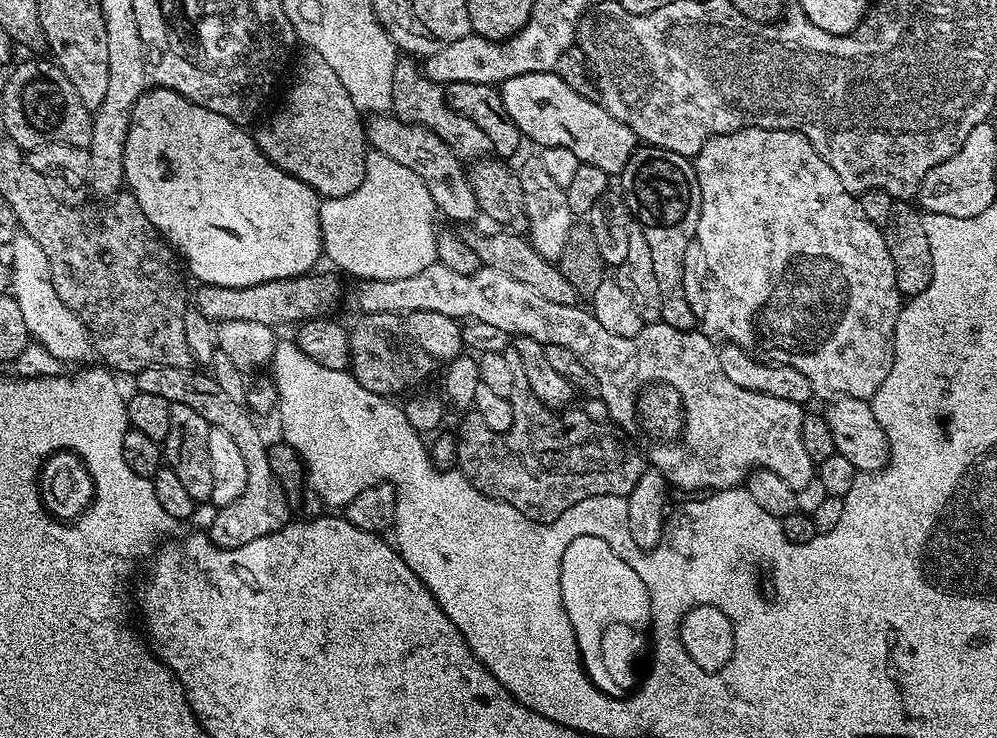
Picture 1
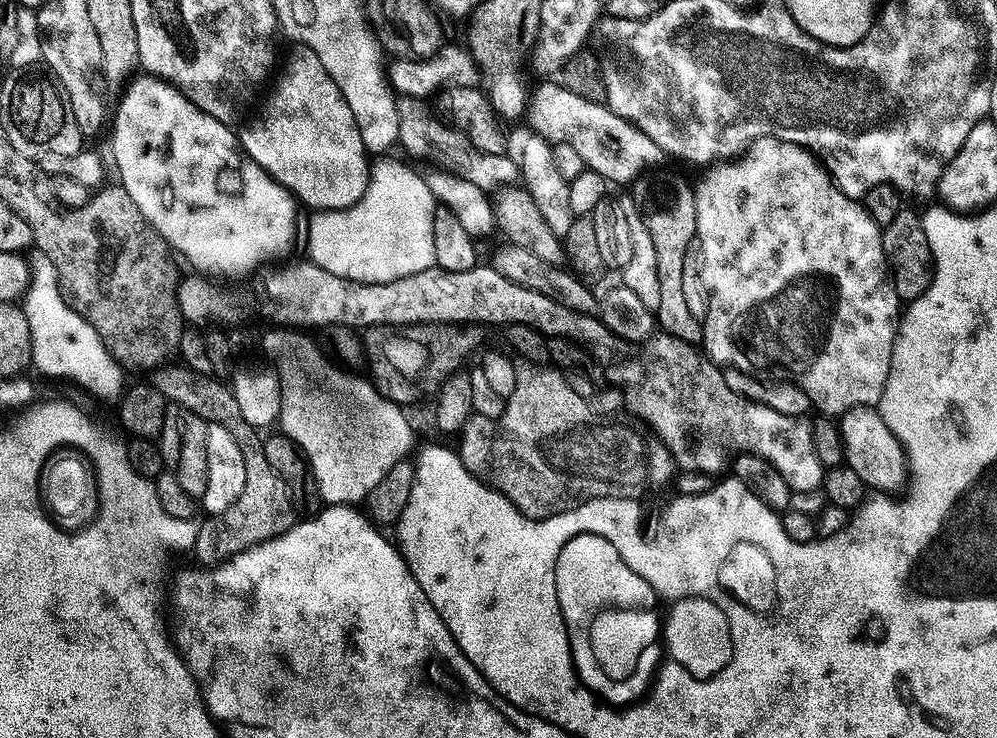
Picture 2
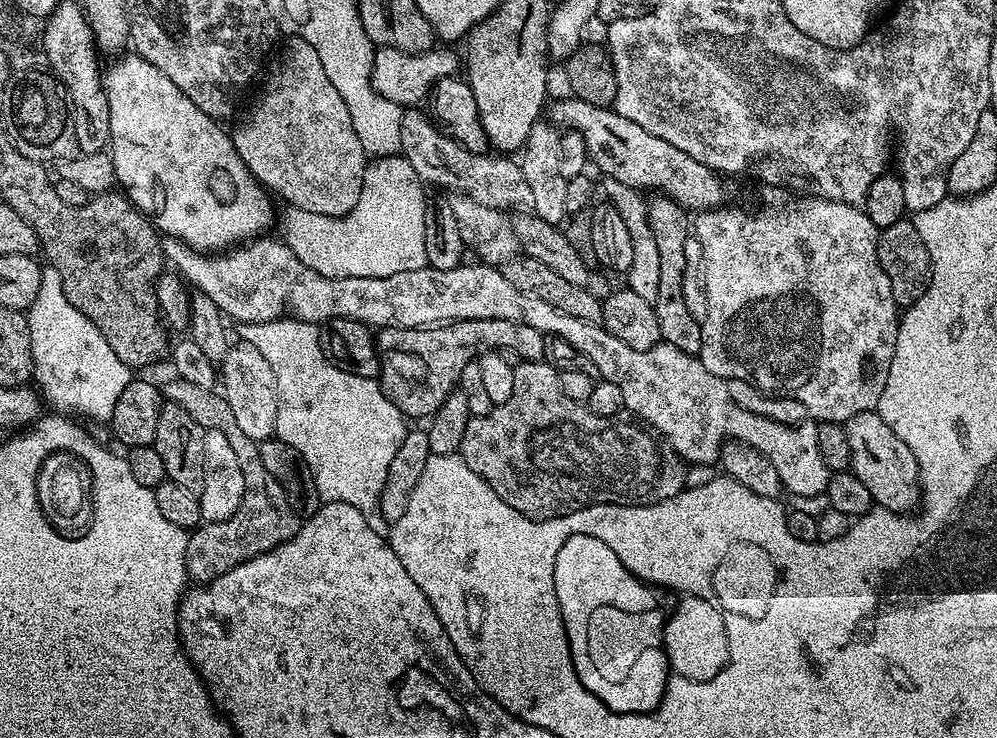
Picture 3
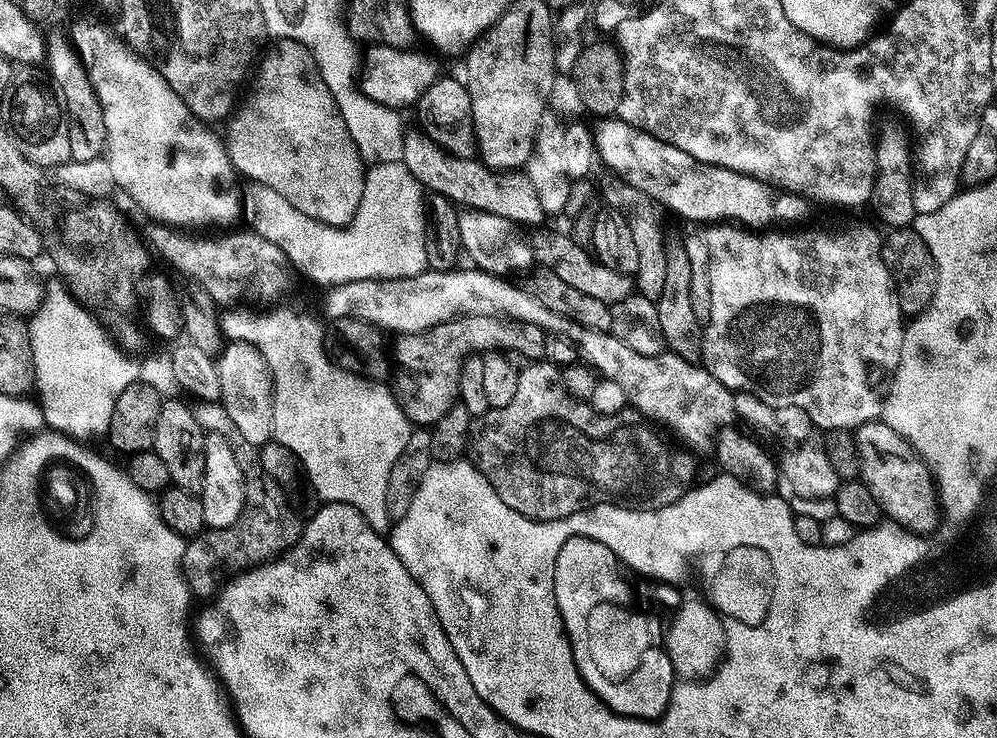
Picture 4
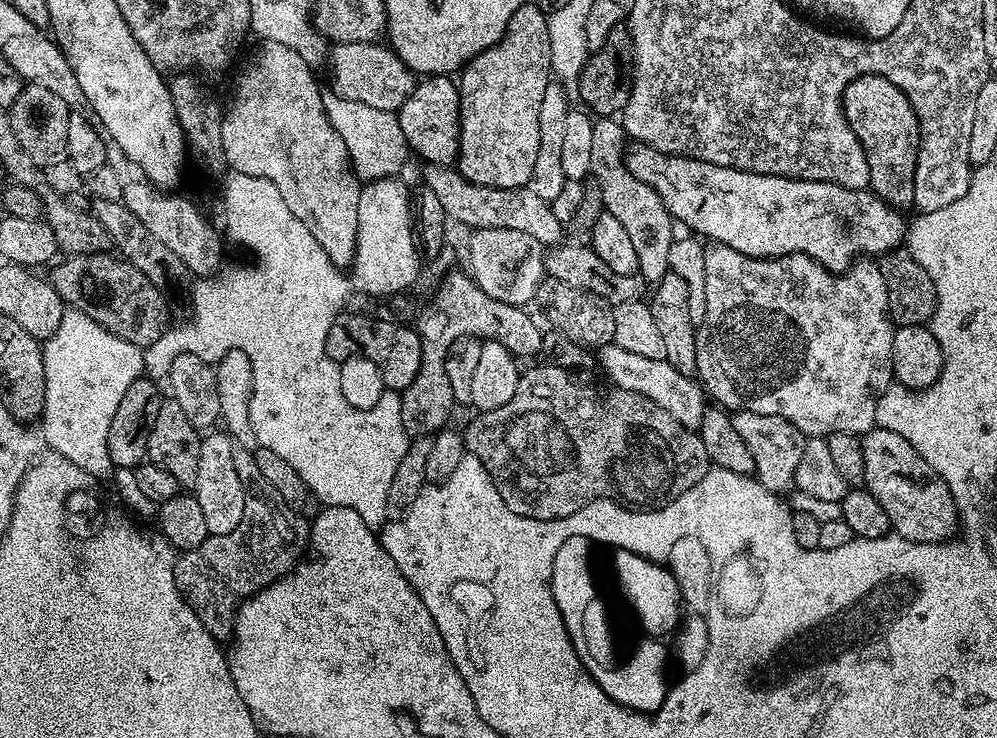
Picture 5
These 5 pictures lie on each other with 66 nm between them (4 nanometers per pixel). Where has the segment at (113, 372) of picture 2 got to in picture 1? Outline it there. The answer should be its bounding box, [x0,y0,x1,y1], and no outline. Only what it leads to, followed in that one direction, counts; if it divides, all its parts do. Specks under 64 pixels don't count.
[10,230,93,360]

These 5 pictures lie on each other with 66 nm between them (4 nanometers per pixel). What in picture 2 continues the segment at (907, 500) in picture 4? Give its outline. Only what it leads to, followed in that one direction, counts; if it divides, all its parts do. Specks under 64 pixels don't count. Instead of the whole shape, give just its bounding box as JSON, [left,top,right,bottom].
[839,406,908,490]

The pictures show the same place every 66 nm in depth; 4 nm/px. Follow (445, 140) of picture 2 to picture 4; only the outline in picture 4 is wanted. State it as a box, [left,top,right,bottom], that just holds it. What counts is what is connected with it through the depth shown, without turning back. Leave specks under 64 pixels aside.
[402,130,546,226]

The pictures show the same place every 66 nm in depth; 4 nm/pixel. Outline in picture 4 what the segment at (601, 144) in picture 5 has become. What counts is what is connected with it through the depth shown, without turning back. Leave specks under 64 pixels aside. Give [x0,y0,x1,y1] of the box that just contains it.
[598,178,670,300]

